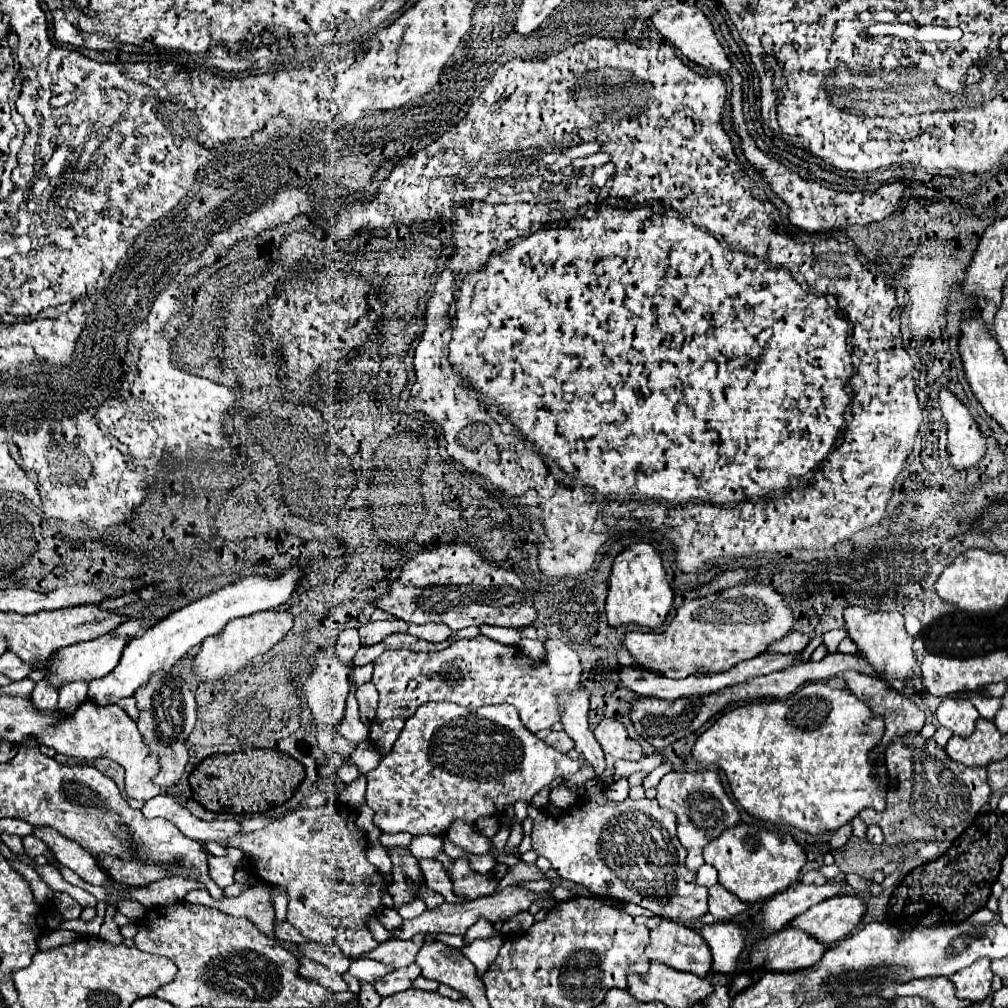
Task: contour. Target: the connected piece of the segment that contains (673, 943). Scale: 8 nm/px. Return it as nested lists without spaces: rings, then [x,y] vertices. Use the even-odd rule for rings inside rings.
[[[666,919],[650,929],[646,957],[694,975],[706,975],[712,967],[710,947],[700,933],[692,927],[682,927],[680,923],[670,923]]]

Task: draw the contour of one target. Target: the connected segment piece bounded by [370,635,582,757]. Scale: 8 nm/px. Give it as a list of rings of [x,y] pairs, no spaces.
[[[484,635],[474,639],[460,639],[444,651],[416,653],[416,651],[384,651],[374,661],[372,683],[380,693],[376,717],[370,725],[370,741],[376,751],[386,757],[398,739],[404,721],[426,701],[450,701],[468,709],[482,705],[510,703],[518,709],[522,723],[538,733],[550,729],[560,721],[560,693],[576,691],[580,685],[580,659],[566,643],[558,637],[548,637],[544,643],[548,653],[544,659],[530,659],[518,647],[496,643]]]

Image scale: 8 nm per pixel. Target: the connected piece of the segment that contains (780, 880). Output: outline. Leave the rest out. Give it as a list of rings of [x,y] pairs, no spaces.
[[[740,823],[726,829],[720,837],[704,847],[704,861],[718,871],[718,883],[734,893],[744,903],[762,903],[776,893],[786,891],[798,881],[800,869],[806,861],[802,847],[792,835],[782,831],[768,831],[758,825]]]

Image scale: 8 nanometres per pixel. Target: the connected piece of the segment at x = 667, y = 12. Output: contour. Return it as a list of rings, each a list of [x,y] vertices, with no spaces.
[[[684,3],[674,5],[674,7],[666,7],[666,9],[660,9],[658,13],[654,13],[654,15],[652,15],[652,21],[654,21],[654,27],[670,41],[670,45],[674,45],[676,49],[680,49],[680,53],[682,53],[686,59],[702,65],[702,67],[708,69],[708,71],[726,73],[726,75],[730,75],[734,87],[742,87],[742,77],[740,77],[740,73],[734,71],[730,59],[726,57],[722,45],[720,45],[718,39],[716,39],[714,27],[710,25],[708,17],[706,17],[698,7],[690,7],[690,5],[684,5]]]

